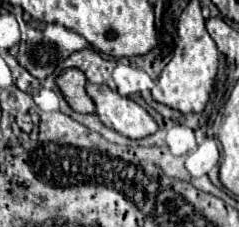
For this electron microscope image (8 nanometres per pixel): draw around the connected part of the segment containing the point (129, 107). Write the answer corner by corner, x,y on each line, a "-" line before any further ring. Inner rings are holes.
87,83
87,93
105,127
115,129
129,139
143,139
157,131
157,123
147,109
129,97
121,97
117,91
95,83

